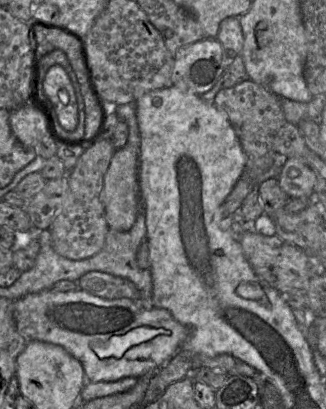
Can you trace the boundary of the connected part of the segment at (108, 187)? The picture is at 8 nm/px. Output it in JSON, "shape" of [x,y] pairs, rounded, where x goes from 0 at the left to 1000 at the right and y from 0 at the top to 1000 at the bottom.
{"shape":[[[408,357],[353,367],[319,430],[313,491],[337,560],[405,557],[423,521],[423,389]]]}

